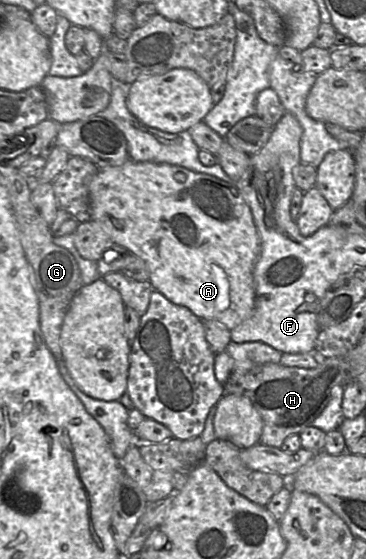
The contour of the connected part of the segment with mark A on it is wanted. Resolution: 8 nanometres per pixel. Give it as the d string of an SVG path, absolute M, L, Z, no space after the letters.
M128 159L119 166L105 167L97 171L89 185L91 201L91 220L99 222L113 243L125 247L129 253L142 259L149 270L149 281L153 288L169 301L191 310L201 320L216 320L230 331L248 319L255 305L254 267L261 250L261 239L252 212L234 182L225 182L214 176L197 173L178 165L154 162L135 162Z

